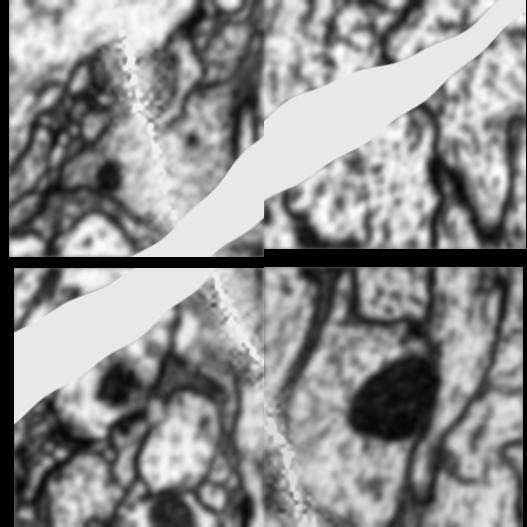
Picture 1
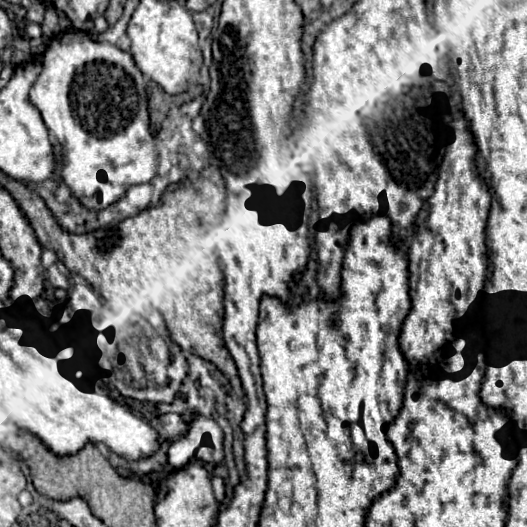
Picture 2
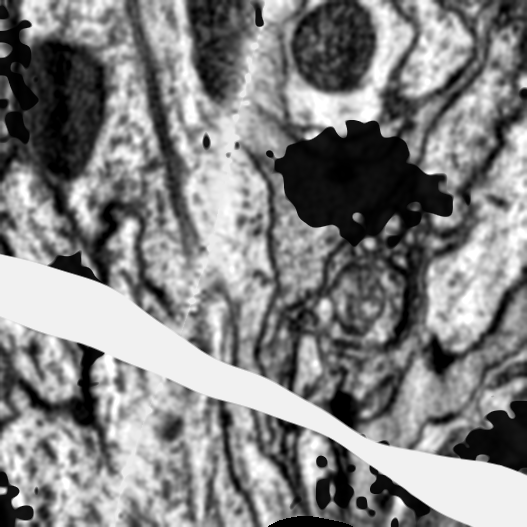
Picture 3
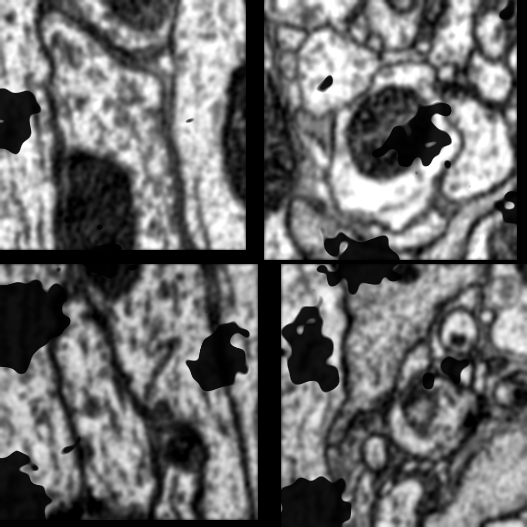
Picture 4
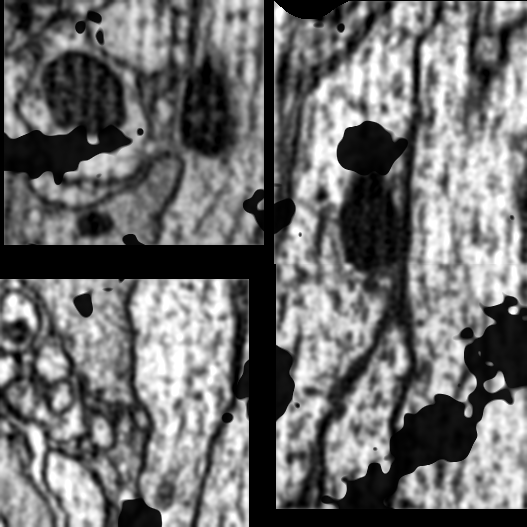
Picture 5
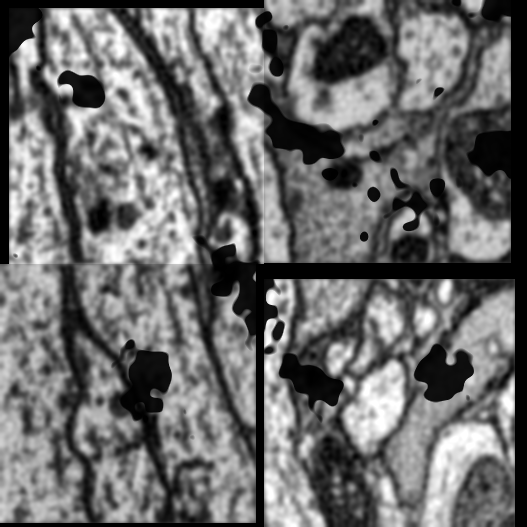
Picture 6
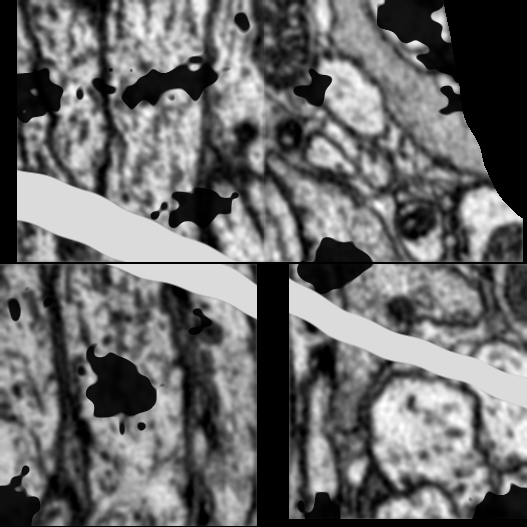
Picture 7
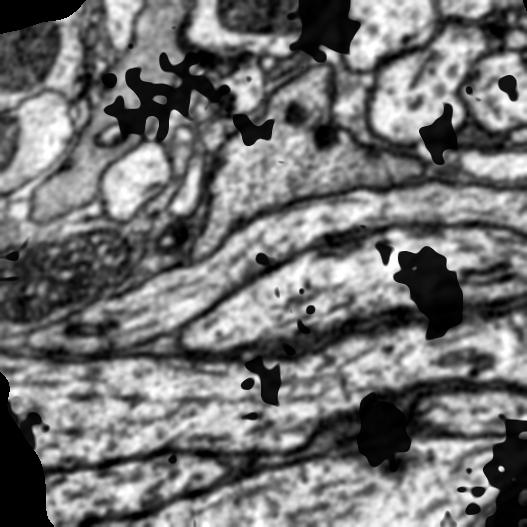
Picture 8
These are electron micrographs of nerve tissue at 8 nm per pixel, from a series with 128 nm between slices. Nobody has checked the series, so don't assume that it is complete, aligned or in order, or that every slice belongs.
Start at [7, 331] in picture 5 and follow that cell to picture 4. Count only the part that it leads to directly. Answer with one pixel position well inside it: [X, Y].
[458, 333]

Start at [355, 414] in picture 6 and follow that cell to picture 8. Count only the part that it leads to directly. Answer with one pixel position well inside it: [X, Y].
[127, 185]

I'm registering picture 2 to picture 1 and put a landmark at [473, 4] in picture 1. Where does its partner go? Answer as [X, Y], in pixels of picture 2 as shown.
[451, 480]

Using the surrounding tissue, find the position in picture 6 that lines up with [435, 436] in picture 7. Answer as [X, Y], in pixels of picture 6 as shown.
[348, 62]

